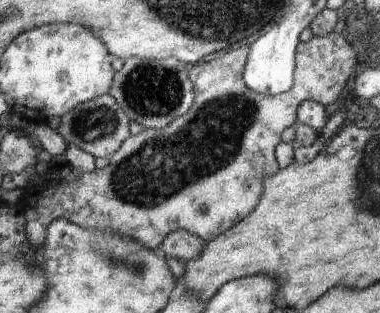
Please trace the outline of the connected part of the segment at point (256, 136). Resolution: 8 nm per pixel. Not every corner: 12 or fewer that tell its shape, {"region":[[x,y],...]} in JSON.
{"region":[[342,33],[261,96],[249,48],[188,66],[191,108],[19,205],[34,252],[65,219],[158,251],[257,206],[305,101],[339,98]]}

